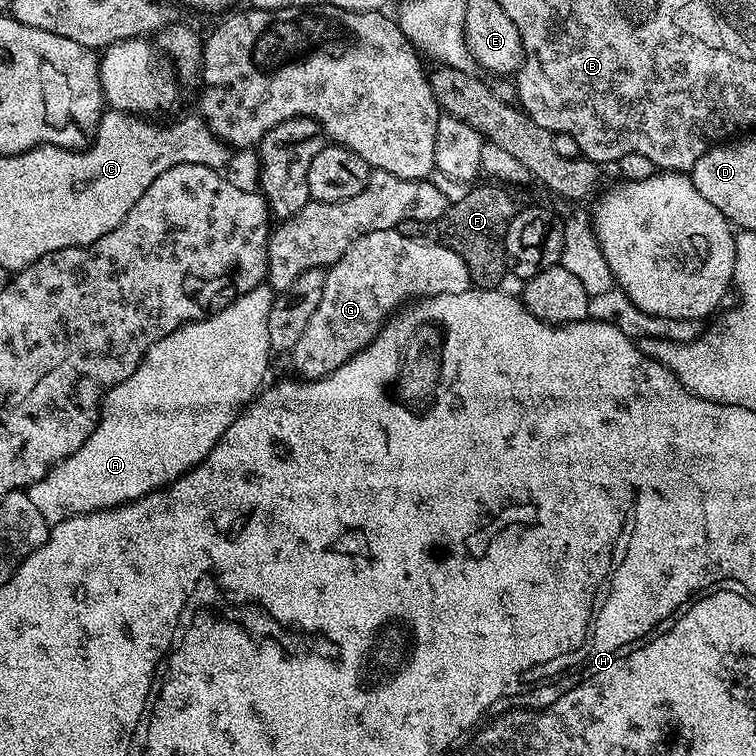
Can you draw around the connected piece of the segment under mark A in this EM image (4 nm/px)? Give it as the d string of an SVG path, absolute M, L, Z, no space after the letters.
M259 284L245 296L237 296L213 316L191 320L166 334L166 338L154 342L154 346L146 350L138 370L134 370L126 382L118 382L118 386L108 391L100 406L96 428L87 442L65 460L59 460L37 484L26 489L30 502L34 502L42 518L51 526L87 512L129 504L159 488L167 488L172 481L201 464L222 434L226 434L228 427L265 387L268 356L273 355L266 318L270 318L273 299L272 285Z

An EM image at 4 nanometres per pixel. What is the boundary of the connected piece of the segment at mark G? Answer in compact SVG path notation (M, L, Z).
M378 230L358 238L324 274L322 302L310 317L290 359L304 380L321 380L354 354L365 351L364 340L376 332L384 312L404 296L428 292L460 292L464 280L472 280L466 262L446 246L431 239L403 236L398 230Z

